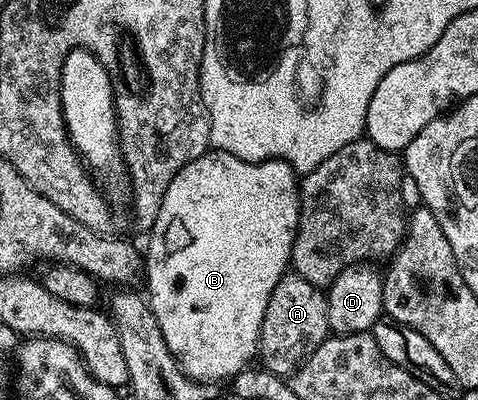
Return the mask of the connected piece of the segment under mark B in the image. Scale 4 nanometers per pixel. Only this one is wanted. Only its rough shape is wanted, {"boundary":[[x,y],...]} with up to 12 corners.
{"boundary":[[222,151],[169,183],[146,300],[186,377],[256,360],[299,181]]}

